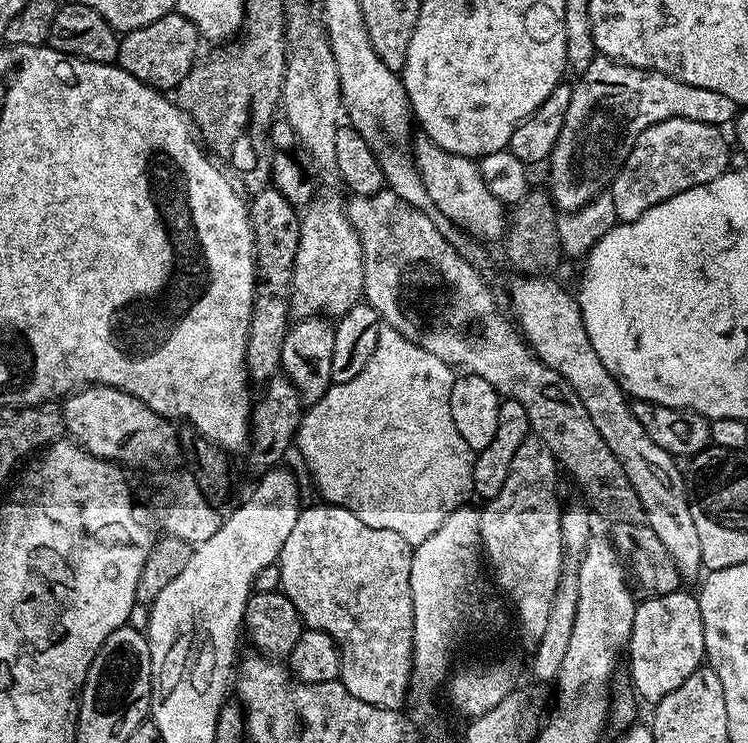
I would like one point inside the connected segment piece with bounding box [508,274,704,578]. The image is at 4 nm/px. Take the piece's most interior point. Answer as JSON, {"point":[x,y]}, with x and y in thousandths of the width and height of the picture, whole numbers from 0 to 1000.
{"point":[733,428]}

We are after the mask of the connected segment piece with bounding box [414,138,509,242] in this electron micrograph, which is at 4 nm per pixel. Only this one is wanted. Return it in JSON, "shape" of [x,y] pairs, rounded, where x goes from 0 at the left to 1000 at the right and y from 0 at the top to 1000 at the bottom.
{"shape":[[[561,186],[556,194],[556,205],[553,203],[553,217],[557,233],[568,246],[570,260],[575,261],[576,271],[599,293],[618,299],[619,306],[632,319],[647,326],[663,322],[667,324],[675,316],[680,303],[676,276],[666,266],[660,266],[655,256],[650,256],[650,245],[644,245],[642,225],[632,211],[602,207],[591,202],[579,188]]]}

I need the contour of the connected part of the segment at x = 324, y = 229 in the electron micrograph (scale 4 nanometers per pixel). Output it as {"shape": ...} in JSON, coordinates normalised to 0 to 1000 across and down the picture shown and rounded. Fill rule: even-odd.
{"shape":[[[418,268],[401,297],[401,324],[398,342],[393,347],[390,365],[390,425],[432,425],[453,428],[461,425],[476,409],[483,408],[487,396],[487,338],[484,326],[465,297],[465,287],[459,273],[449,269]]]}

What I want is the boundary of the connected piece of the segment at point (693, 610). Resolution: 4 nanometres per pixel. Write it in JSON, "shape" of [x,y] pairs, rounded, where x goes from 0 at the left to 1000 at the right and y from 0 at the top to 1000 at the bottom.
{"shape":[[[910,794],[889,802],[869,802],[852,812],[845,856],[837,868],[837,894],[840,888],[840,899],[845,903],[846,923],[844,925],[857,943],[876,945],[890,939],[896,929],[906,929],[906,923],[912,923],[912,918],[917,918],[917,913],[922,913],[922,907],[928,907],[928,902],[937,898],[941,887],[941,849],[936,809],[926,798],[924,802],[918,794]]]}

